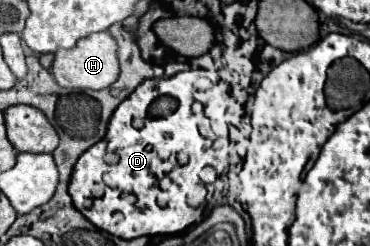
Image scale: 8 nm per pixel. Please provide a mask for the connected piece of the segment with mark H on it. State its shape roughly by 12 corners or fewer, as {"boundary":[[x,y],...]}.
{"boundary":[[108,31],[54,53],[50,73],[66,89],[104,89],[118,75]]}

